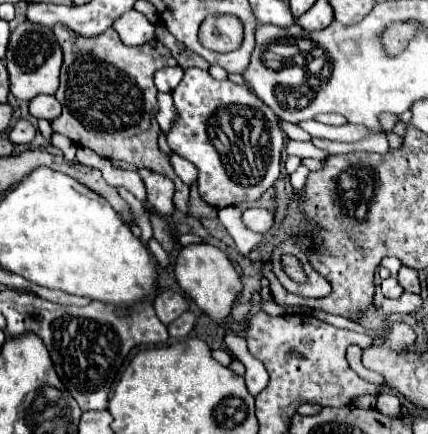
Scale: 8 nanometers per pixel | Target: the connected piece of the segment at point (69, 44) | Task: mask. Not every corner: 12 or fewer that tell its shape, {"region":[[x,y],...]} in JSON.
{"region":[[60,24],[54,132],[108,160],[168,176],[176,210],[190,188],[158,148],[160,42],[124,46]]}

